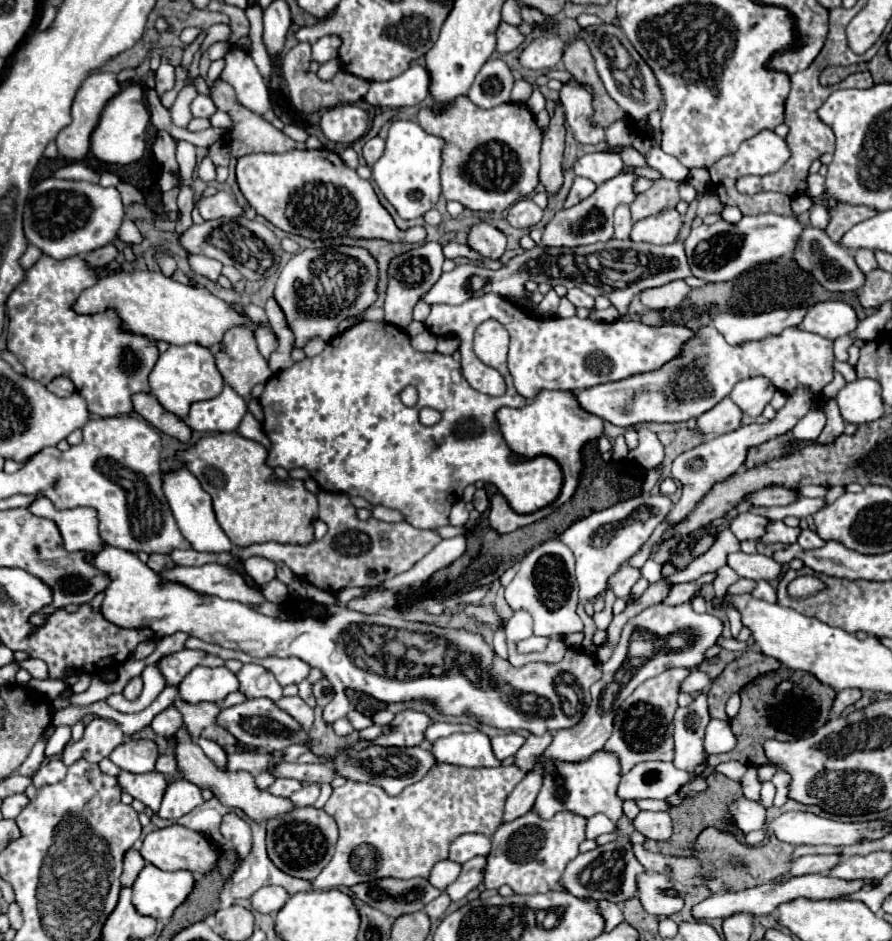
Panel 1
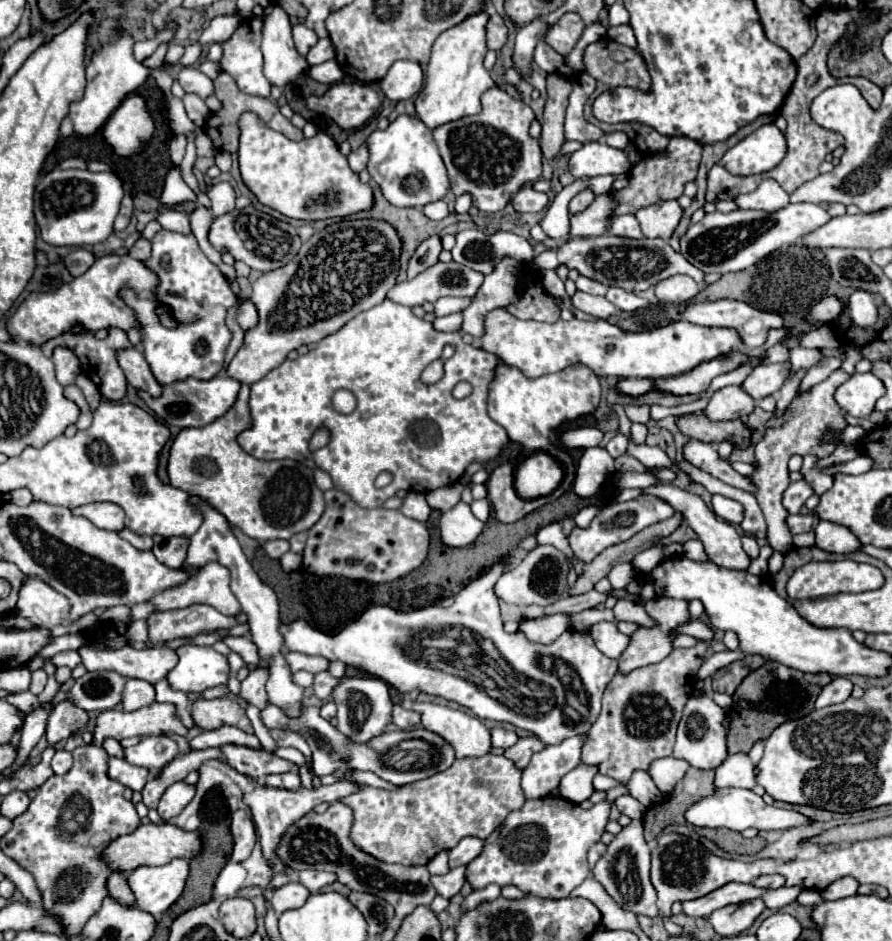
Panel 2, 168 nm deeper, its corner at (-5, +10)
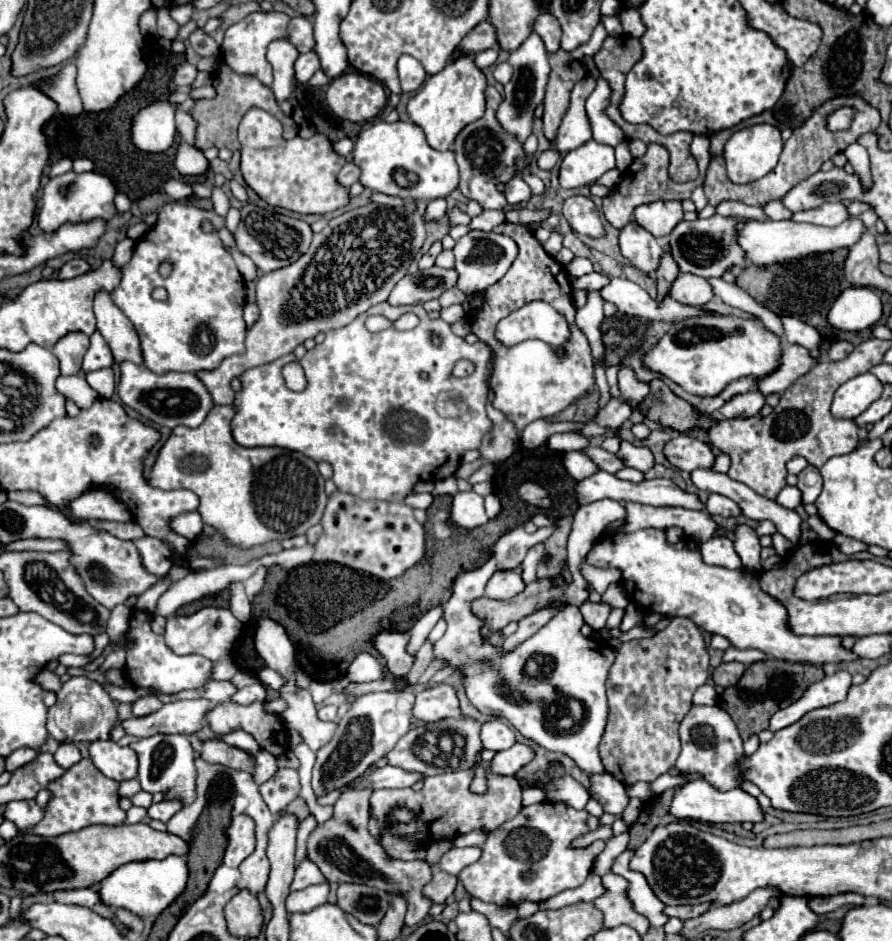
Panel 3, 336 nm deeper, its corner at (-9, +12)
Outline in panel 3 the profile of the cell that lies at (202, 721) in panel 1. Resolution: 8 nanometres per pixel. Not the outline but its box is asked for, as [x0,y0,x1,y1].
[205,702,281,748]

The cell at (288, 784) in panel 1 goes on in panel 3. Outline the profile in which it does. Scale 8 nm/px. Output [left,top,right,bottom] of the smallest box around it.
[259,768,301,814]

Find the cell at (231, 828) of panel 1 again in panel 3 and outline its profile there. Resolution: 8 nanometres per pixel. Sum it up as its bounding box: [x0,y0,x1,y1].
[223,814,255,868]

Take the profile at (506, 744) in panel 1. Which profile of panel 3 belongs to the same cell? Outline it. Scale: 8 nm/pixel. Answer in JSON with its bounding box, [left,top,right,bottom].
[481,720,515,752]

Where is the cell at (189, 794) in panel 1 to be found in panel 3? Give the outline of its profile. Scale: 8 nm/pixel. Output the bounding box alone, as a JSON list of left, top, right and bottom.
[147,800,183,822]

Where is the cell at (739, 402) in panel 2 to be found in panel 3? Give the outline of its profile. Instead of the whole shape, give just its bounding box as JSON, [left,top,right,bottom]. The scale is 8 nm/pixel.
[719,390,765,418]

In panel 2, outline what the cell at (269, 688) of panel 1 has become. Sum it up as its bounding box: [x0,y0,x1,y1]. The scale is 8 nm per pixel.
[239,670,269,710]

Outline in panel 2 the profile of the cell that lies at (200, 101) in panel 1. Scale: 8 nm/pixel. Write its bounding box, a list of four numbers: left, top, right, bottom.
[177,66,213,98]

